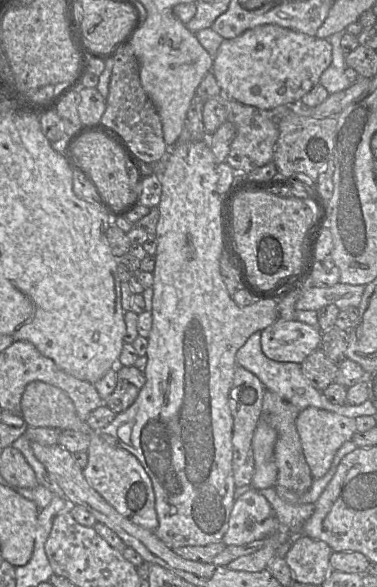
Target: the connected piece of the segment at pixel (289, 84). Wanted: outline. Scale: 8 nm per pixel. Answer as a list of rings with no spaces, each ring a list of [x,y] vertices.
[[[265,24],[246,30],[237,37],[224,39],[213,58],[212,73],[227,98],[261,110],[272,110],[301,101],[304,95],[319,85],[320,76],[331,61],[332,46],[326,38],[309,36],[276,24]]]

